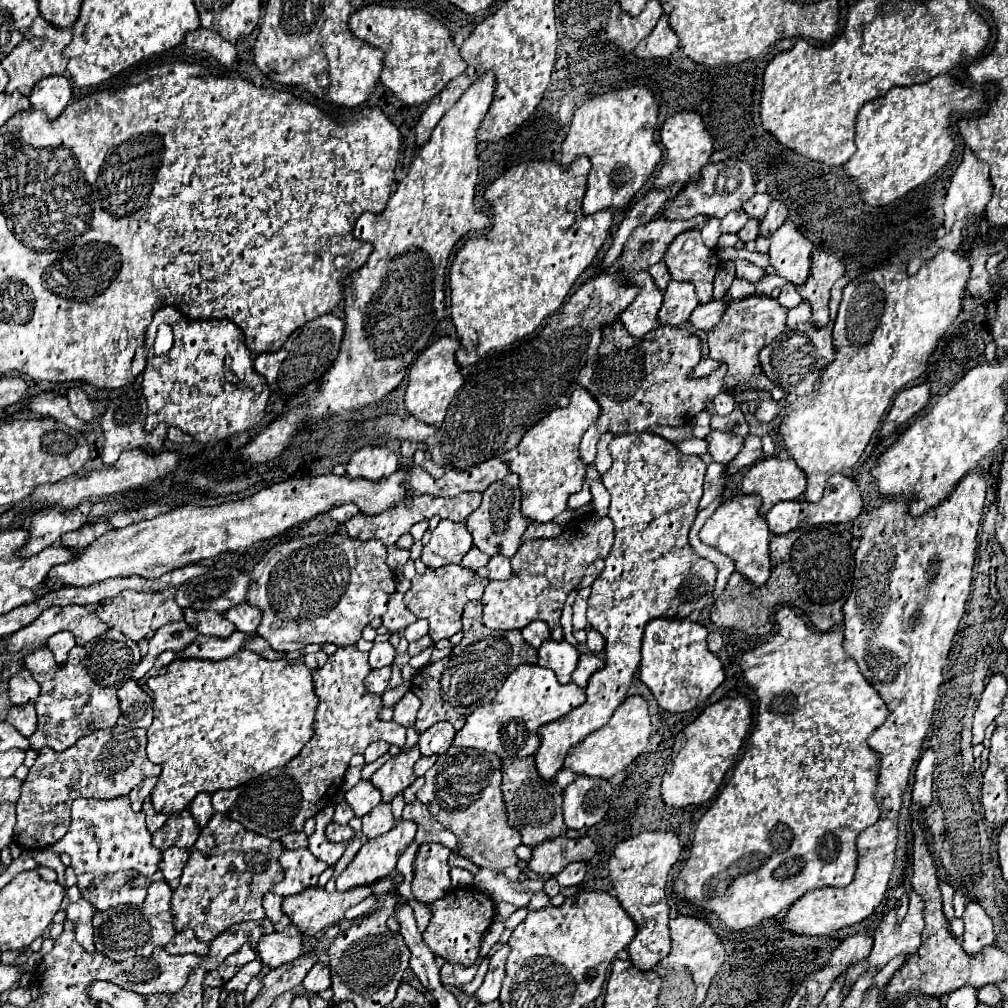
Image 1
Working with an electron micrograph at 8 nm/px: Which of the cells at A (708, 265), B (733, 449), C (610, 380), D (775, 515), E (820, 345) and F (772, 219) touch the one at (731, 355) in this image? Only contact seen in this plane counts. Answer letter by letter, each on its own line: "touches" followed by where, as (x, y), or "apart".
A: apart
B: apart
C: touches (723, 378)
D: apart
E: touches (759, 357)
F: apart

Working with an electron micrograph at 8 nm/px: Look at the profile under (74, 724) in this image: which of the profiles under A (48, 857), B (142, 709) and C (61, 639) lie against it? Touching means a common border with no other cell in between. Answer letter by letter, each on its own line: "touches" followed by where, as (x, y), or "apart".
A: apart
B: touches (119, 699)
C: touches (53, 655)

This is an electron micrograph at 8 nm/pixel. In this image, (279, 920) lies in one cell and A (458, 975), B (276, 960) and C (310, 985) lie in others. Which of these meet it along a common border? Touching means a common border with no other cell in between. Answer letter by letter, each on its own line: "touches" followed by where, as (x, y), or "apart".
A: apart
B: touches (283, 929)
C: apart

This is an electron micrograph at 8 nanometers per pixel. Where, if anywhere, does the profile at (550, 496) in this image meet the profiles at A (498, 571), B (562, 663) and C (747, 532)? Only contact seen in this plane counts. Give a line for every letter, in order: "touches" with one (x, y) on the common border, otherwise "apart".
A: apart
B: apart
C: apart

